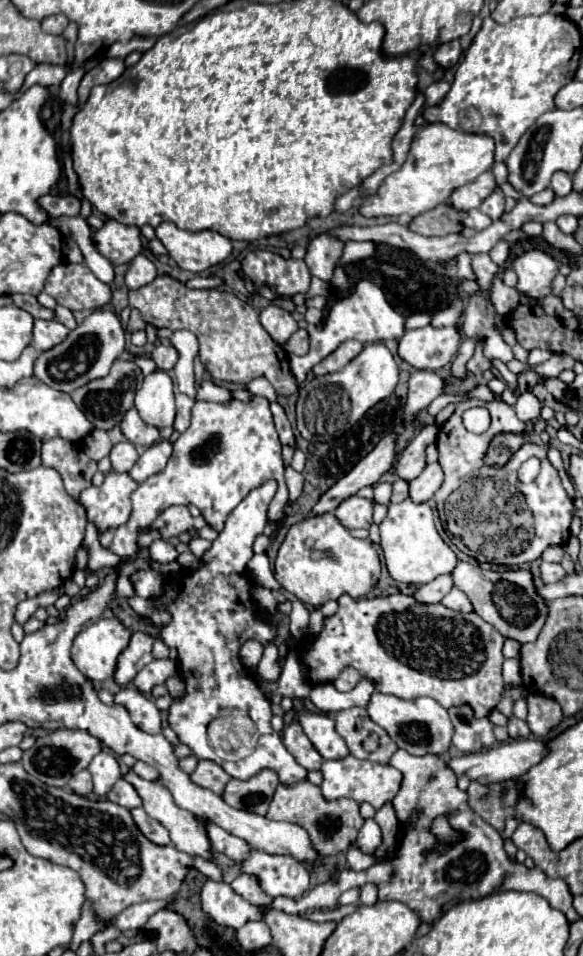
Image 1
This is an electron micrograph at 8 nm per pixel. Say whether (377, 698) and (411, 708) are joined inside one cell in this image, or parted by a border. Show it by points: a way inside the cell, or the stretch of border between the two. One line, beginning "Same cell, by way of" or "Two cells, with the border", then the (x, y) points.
Same cell, by way of (394, 704)

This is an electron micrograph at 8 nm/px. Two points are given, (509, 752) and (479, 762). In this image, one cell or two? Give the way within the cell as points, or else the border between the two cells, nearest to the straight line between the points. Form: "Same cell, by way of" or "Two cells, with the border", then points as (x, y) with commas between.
Same cell, by way of (496, 767)

